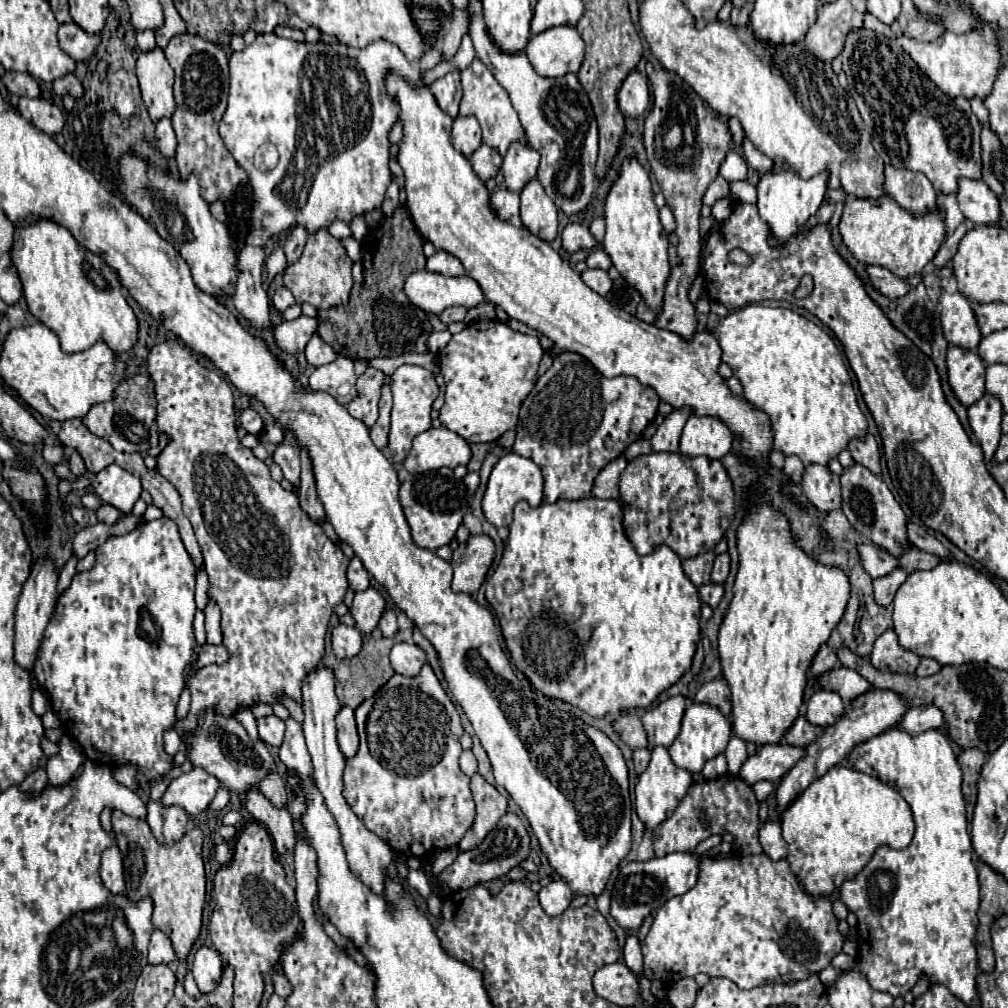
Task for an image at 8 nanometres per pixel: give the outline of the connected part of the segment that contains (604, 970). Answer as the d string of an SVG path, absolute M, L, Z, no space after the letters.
M619 961L601 967L593 975L593 989L599 997L619 1007L631 1007L639 999L637 975Z

